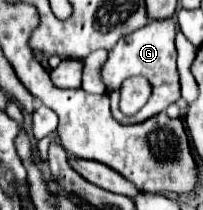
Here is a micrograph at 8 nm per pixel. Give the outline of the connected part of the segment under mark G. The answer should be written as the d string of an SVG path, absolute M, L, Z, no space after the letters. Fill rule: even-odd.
M164 19L164 21L150 21L148 25L144 25L142 29L122 37L110 51L108 51L108 59L100 69L102 81L106 85L106 93L110 97L110 105L112 105L112 115L118 123L122 125L136 125L142 123L146 119L150 119L152 115L158 115L160 111L164 111L170 103L180 99L180 83L178 83L178 71L176 71L176 47L174 47L174 35L176 35L176 25L172 19ZM132 75L144 75L150 83L152 83L152 95L148 99L148 103L132 117L126 117L120 113L118 109L118 97L120 97L120 85L124 79L132 77Z

